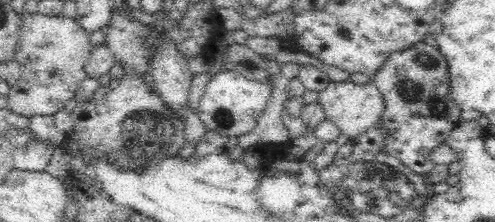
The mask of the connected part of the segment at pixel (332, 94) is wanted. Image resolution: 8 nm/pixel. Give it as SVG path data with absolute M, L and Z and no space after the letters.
M332 81L318 93L316 103L322 107L324 119L334 123L341 134L350 139L366 133L369 129L372 130L378 124L384 110L382 96L372 82L356 84L352 81Z

